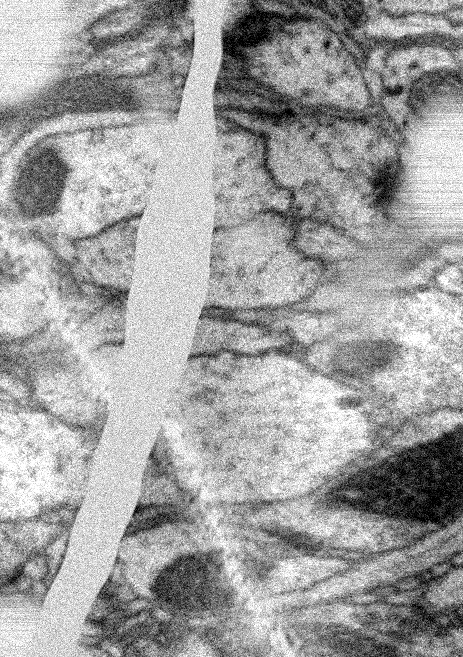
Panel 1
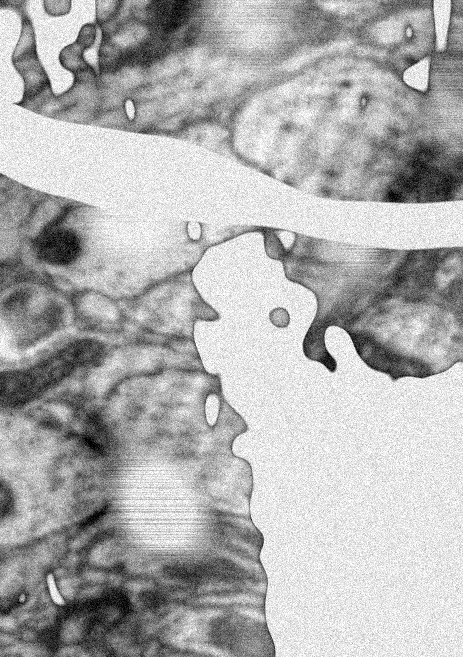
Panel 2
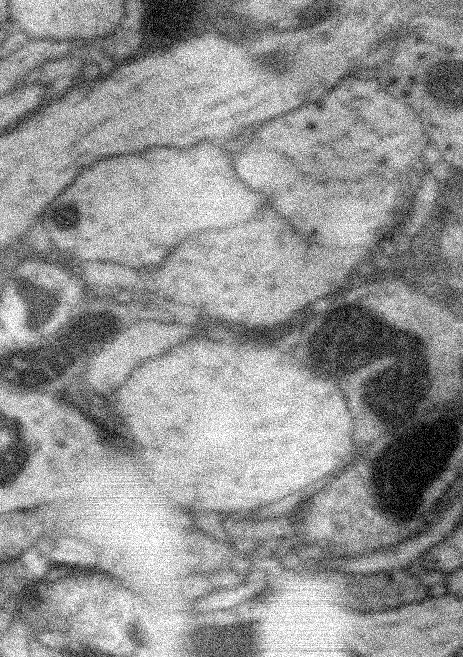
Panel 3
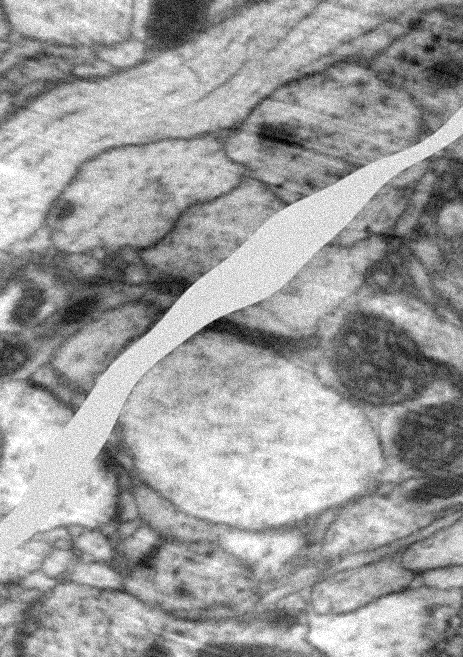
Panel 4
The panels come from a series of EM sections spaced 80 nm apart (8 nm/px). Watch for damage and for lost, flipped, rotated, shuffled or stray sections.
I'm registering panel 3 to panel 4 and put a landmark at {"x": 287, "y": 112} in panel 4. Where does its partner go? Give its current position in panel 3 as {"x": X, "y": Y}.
{"x": 304, "y": 137}

